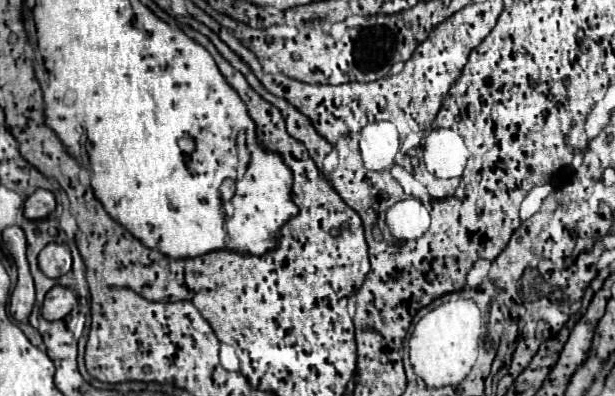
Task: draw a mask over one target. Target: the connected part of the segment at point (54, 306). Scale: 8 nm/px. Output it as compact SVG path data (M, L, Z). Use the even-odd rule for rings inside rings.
M55 285L47 295L45 295L45 303L41 309L41 315L47 321L57 321L63 319L65 315L69 315L69 311L73 309L73 305L77 303L77 297L73 295L71 289Z

